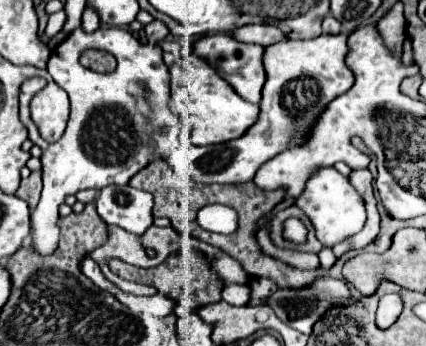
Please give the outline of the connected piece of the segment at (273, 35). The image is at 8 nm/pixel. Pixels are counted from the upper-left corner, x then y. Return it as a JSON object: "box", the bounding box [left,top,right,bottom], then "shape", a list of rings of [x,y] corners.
{"box":[232,24,284,46],"shape":[[[248,24],[248,26],[234,28],[232,36],[238,42],[252,42],[252,44],[260,44],[260,46],[268,46],[272,42],[284,40],[284,34],[280,34],[280,30],[276,30],[276,26],[264,26],[264,24]]]}

